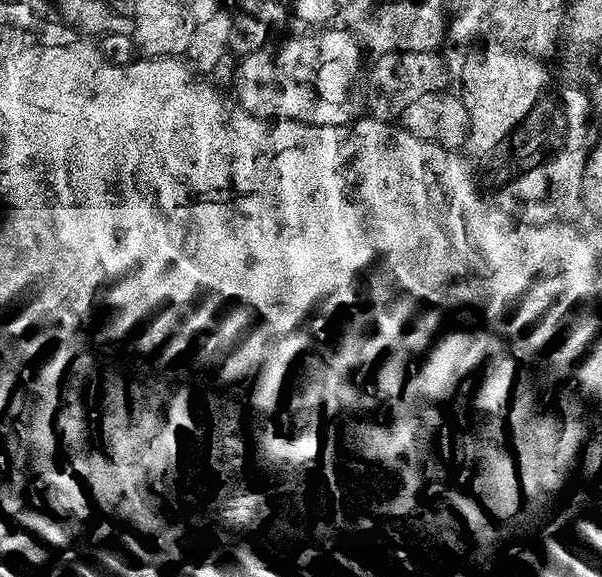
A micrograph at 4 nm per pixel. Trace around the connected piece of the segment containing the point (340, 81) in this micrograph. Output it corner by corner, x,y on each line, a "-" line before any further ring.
336,27
292,36
273,56
249,66
245,81
238,85
240,106
263,120
297,120
318,126
352,124
361,119
368,108
365,49
346,29

